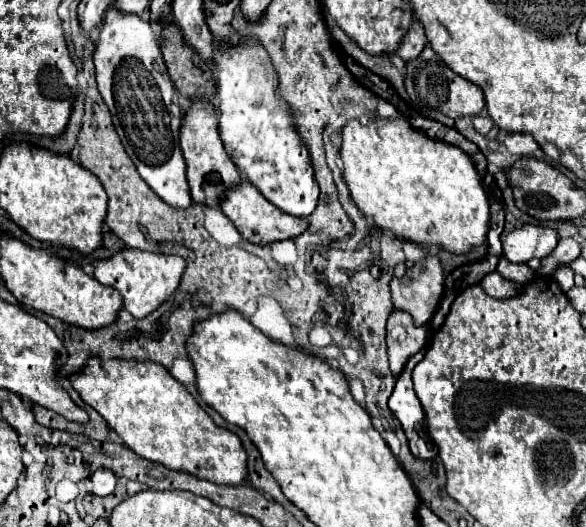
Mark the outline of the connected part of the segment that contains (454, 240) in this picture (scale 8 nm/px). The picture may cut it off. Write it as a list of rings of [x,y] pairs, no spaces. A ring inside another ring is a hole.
[[[352,119],[342,129],[340,157],[344,161],[344,179],[356,207],[364,217],[370,217],[378,229],[424,247],[444,247],[454,255],[464,255],[486,241],[490,227],[490,201],[480,185],[472,159],[458,147],[428,139],[422,131],[410,127],[406,119],[376,119],[366,127]]]

